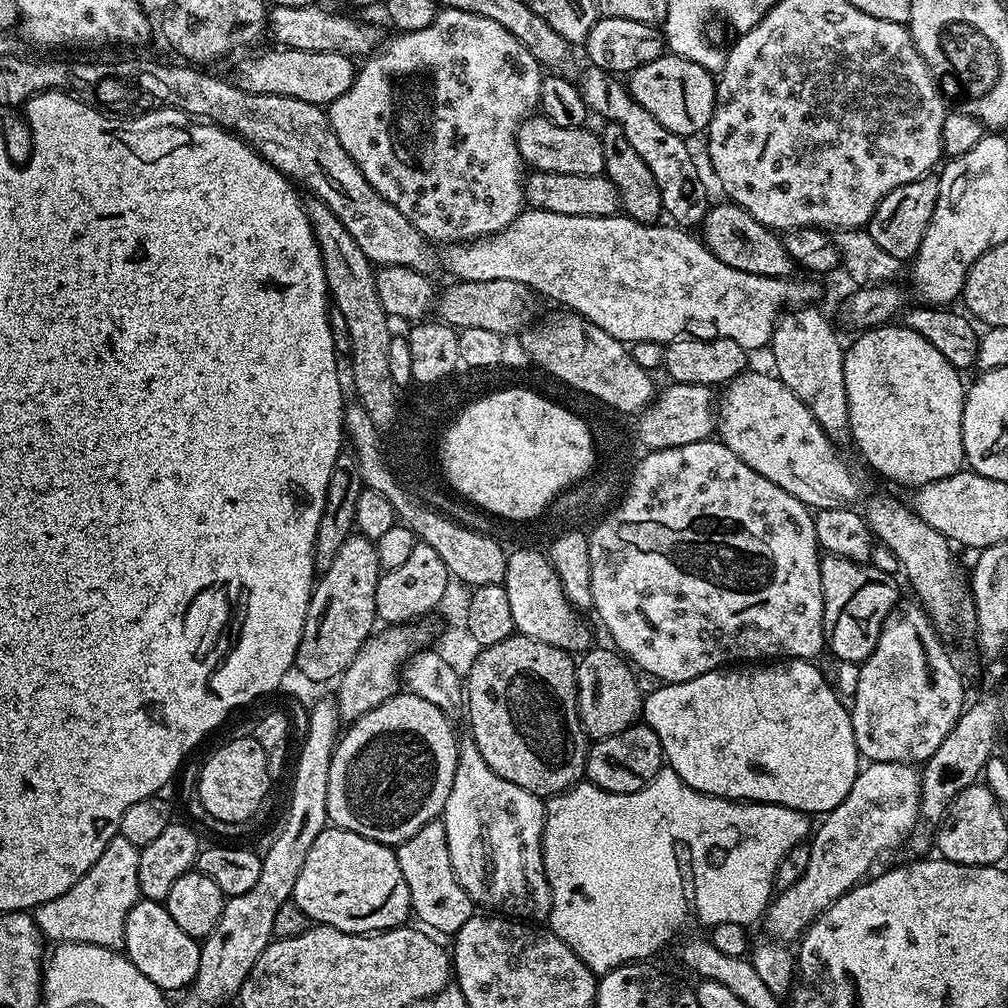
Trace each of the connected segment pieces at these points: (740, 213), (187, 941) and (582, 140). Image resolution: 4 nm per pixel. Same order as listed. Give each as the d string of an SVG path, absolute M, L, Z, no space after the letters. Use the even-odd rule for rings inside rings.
M723 203L709 207L702 225L702 239L714 258L726 262L726 266L734 266L734 270L746 270L746 274L791 277L794 265L783 239L737 204Z
M141 898L136 901L130 914L126 914L122 951L165 994L187 989L198 974L200 944L197 937L186 934L186 930L182 930L182 926L170 918L167 907L159 900Z
M533 114L527 120L521 122L518 126L518 134L516 135L516 145L521 158L529 169L537 172L549 172L550 174L578 174L579 176L599 176L604 171L604 159L602 158L602 142L599 135L594 131L591 132L591 127L585 126L582 128L563 128L562 126L554 126L554 122L550 122L542 114Z

